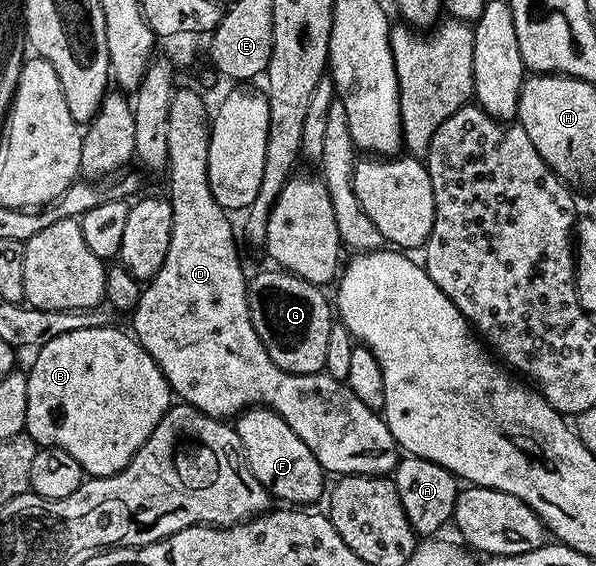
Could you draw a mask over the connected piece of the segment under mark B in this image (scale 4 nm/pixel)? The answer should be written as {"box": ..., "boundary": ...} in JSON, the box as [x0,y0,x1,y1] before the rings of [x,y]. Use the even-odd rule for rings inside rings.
{"box":[24,325,174,477],"boundary":[[[109,325],[107,327],[99,327],[98,329],[78,329],[74,333],[62,333],[62,337],[54,337],[54,341],[46,341],[46,345],[38,348],[35,352],[36,360],[33,361],[32,368],[27,368],[26,371],[28,376],[28,392],[26,393],[24,431],[40,447],[66,449],[66,453],[70,453],[70,457],[74,457],[74,461],[78,461],[78,465],[82,465],[85,476],[88,477],[117,475],[132,460],[132,455],[138,453],[138,449],[148,440],[150,433],[154,433],[158,421],[162,421],[162,417],[174,403],[174,392],[169,387],[166,377],[160,371],[160,366],[152,360],[150,353],[146,353],[146,349],[142,344],[137,343],[127,330],[124,331],[119,331],[116,325]]]}

